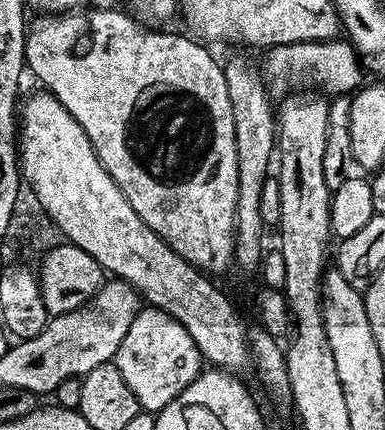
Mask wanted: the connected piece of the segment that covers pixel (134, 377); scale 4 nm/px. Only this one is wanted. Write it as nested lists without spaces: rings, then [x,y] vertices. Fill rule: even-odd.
[[[155,308],[137,310],[126,336],[122,336],[122,344],[118,344],[114,361],[144,412],[166,408],[202,373],[202,359],[190,332],[165,310]]]

